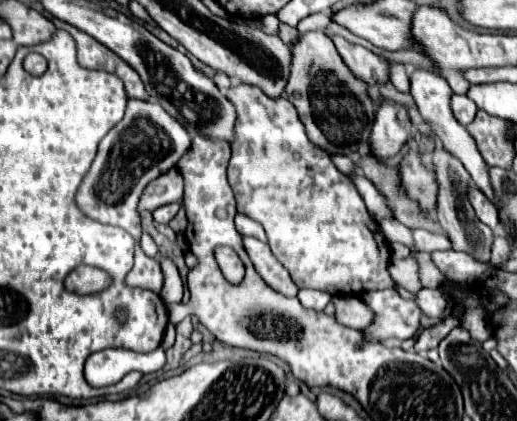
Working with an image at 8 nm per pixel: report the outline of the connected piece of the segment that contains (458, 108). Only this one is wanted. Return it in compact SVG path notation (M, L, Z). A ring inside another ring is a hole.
M453 94L453 98L451 98L451 110L453 110L455 118L457 118L463 126L467 126L469 122L473 122L475 112L477 112L477 106L475 106L467 96Z

